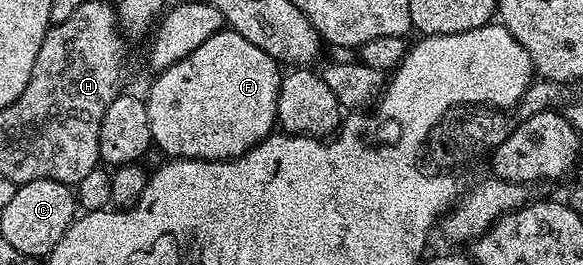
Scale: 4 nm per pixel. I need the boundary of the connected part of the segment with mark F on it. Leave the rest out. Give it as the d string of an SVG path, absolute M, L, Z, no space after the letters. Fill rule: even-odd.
M223 28L196 52L161 71L145 95L153 145L171 159L225 162L269 138L278 121L279 63L235 30Z

